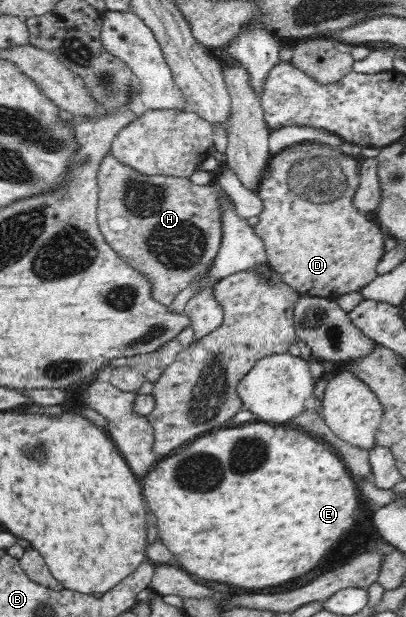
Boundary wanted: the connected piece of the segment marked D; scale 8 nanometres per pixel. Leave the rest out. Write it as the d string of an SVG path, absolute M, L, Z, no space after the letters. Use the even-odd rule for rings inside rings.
M305 142L304 144L284 149L271 158L267 174L264 176L262 184L260 184L258 192L258 195L260 195L260 198L264 202L264 210L259 215L260 220L258 224L254 226L254 231L260 235L260 239L264 240L266 251L268 251L268 257L270 257L272 267L276 274L278 274L280 279L282 279L290 288L296 290L300 295L310 295L318 298L337 300L340 296L350 294L350 292L360 293L362 288L366 288L368 283L372 282L372 280L377 277L376 268L378 262L382 260L382 255L385 253L385 232L381 230L377 223L368 220L368 218L365 217L364 212L356 210L354 209L354 206L352 206L352 198L354 198L356 188L358 188L359 169L361 164L361 162L356 162L354 156L350 156L350 180L348 180L348 186L346 186L346 190L342 192L342 196L340 196L338 200L334 200L334 202L328 202L328 204L314 204L314 202L310 202L310 182L316 182L316 178L310 178L310 154L318 154L318 152L310 152L310 146L308 142Z

